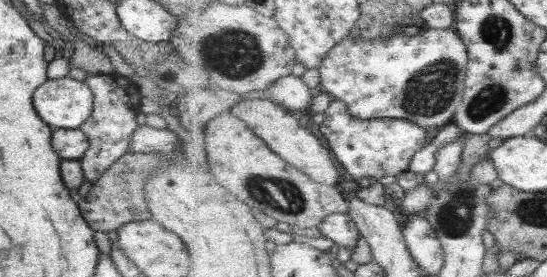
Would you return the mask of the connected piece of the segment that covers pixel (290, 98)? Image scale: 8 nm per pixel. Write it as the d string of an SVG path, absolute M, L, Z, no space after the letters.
M287 76L281 80L277 80L273 86L265 91L253 91L249 94L240 94L243 99L269 99L280 103L288 110L299 110L303 114L309 112L311 104L312 89L301 80L299 76Z

